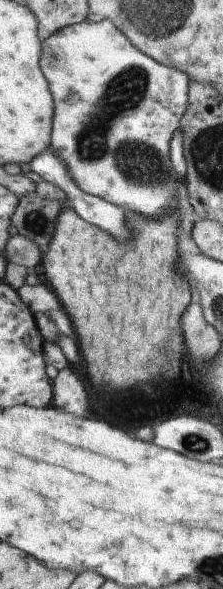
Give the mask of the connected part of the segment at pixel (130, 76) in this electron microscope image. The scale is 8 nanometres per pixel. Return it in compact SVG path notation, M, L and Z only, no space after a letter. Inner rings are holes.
M112 20L101 22L82 22L59 29L54 36L45 41L45 48L41 56L41 66L51 83L52 93L55 97L55 121L53 122L53 144L51 149L67 165L72 179L86 193L104 198L114 205L122 206L135 216L149 218L150 220L164 220L171 210L177 210L180 205L178 199L179 173L176 173L171 156L171 141L174 134L181 128L184 116L189 108L190 83L192 82L187 73L162 65L159 61L145 54L131 40L130 37Z

